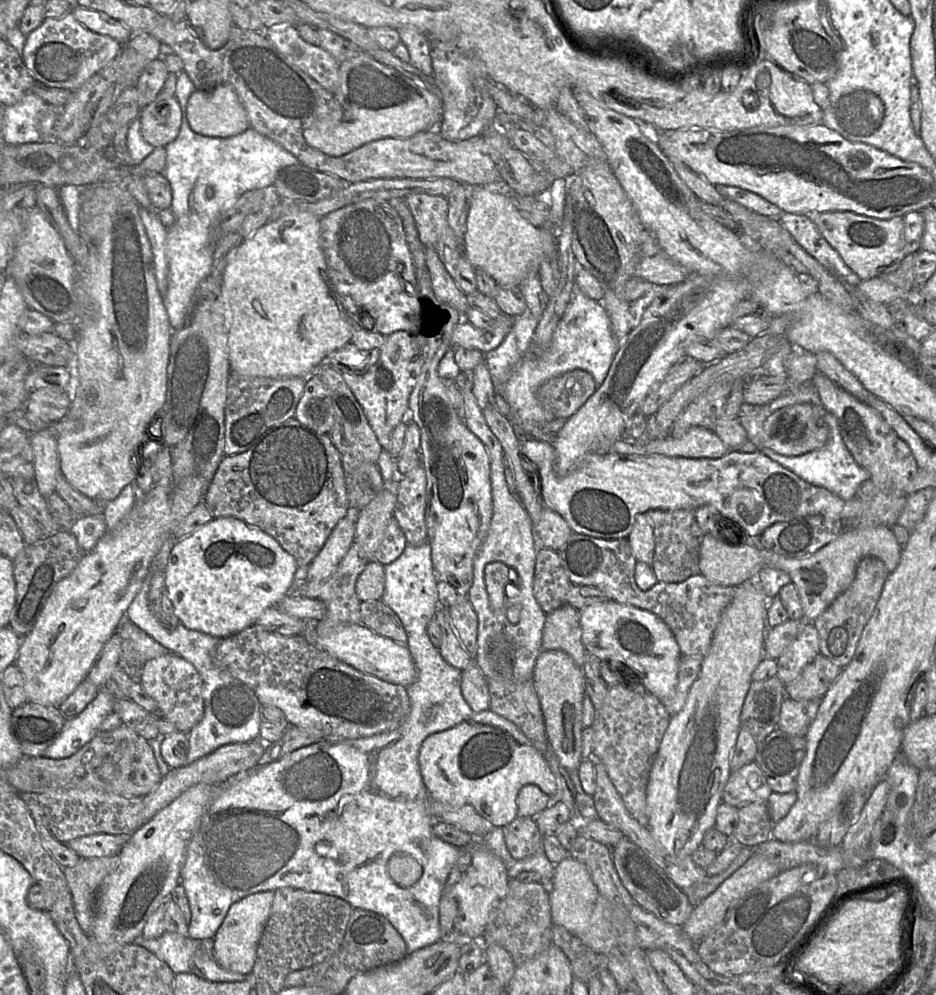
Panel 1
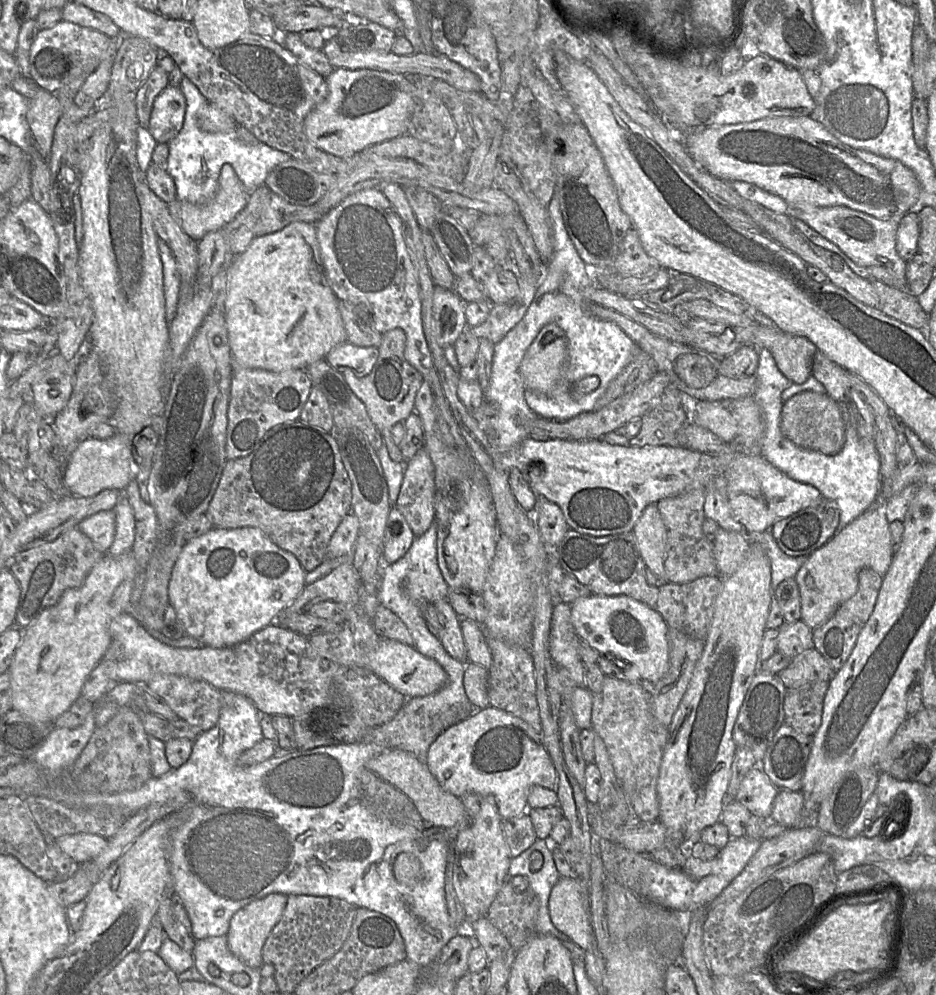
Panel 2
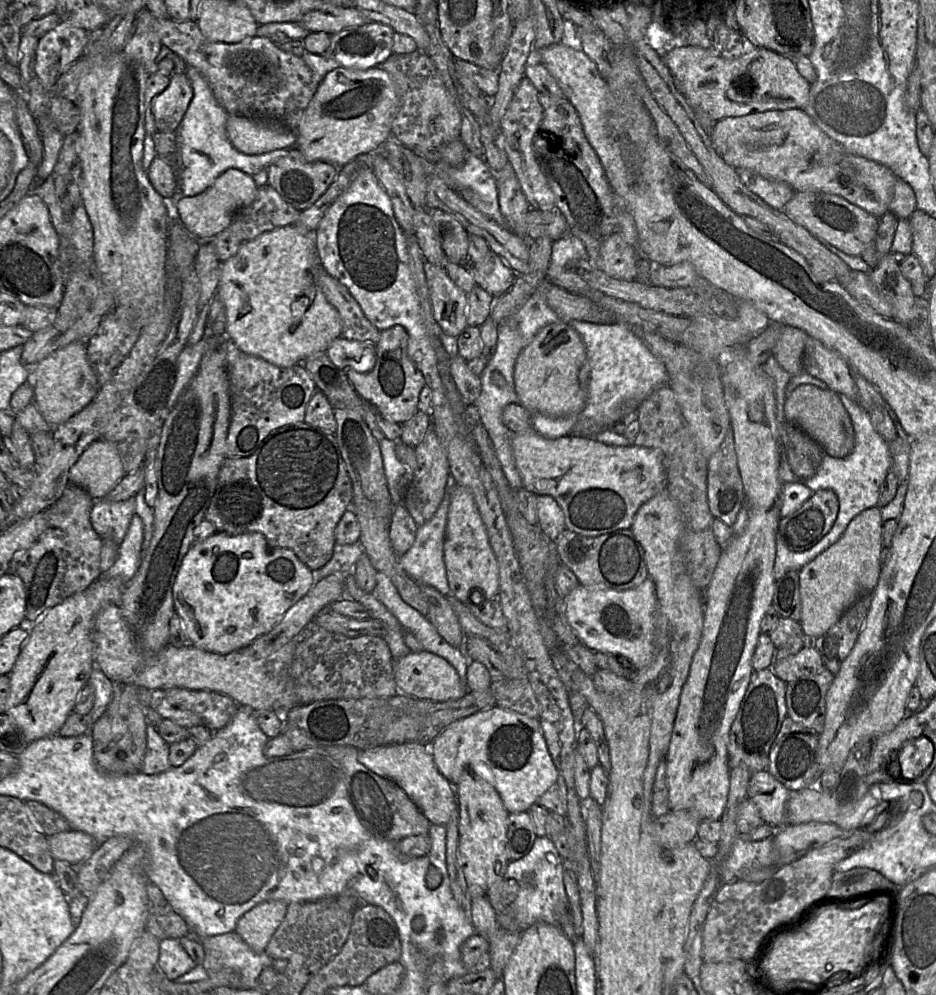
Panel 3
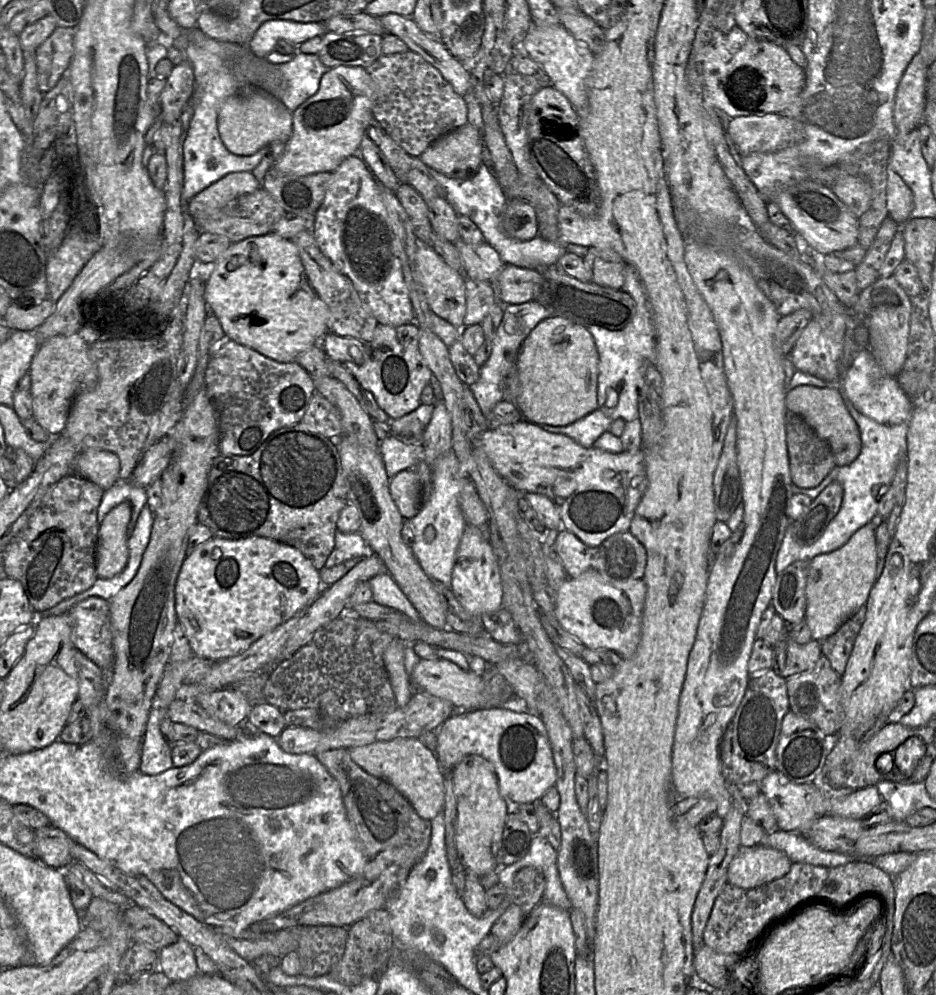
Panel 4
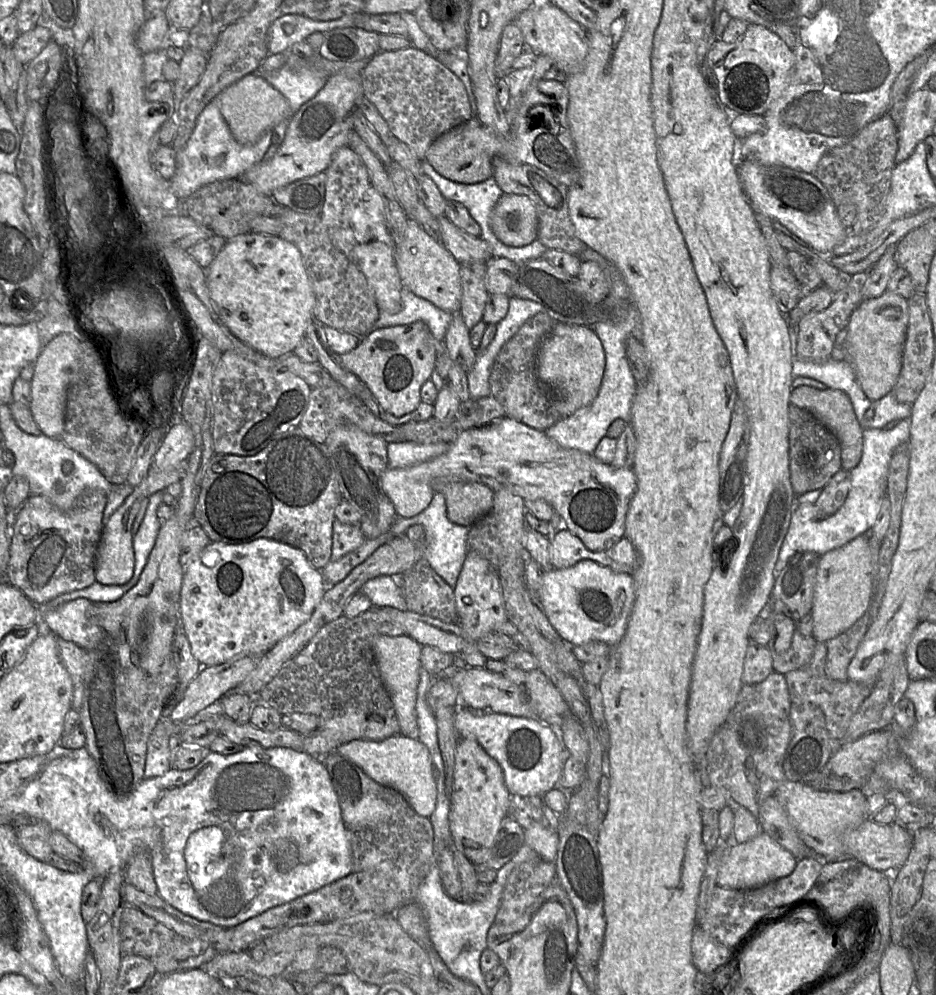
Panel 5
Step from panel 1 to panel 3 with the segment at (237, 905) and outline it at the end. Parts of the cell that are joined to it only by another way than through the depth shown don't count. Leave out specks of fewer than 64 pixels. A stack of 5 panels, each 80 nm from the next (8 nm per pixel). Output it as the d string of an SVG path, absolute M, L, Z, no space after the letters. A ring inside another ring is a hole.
M280 900L262 902L247 911L237 922L235 933L255 952L265 951L280 926L288 904Z

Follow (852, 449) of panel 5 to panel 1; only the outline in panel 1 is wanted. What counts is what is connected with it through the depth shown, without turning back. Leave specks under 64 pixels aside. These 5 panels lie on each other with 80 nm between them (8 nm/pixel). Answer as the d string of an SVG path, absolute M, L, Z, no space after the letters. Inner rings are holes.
M808 403L788 405L773 412L763 424L763 445L785 456L800 456L823 448L829 440L829 428L821 417L823 413L822 408Z

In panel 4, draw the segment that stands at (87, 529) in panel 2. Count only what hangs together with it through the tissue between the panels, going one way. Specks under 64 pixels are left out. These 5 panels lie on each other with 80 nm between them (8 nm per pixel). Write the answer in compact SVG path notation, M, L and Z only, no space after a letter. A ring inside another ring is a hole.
M131 481L117 482L109 490L105 491L97 511L99 525L104 521L108 513L123 502L129 502L132 507L131 518L127 526L127 535L130 537L134 531L138 516L146 506L146 488L138 486Z

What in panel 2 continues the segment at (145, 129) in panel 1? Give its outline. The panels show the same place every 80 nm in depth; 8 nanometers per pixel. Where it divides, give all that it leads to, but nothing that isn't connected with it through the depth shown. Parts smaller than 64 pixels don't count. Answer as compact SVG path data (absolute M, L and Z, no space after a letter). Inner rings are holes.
M168 85L154 100L148 131L157 143L169 143L180 132L186 99L179 86Z

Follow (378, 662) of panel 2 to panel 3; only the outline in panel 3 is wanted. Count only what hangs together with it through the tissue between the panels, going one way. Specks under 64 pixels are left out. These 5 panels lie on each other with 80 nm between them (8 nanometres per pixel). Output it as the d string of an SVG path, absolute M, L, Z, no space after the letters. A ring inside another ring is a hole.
M425 650L410 651L404 657L395 659L393 670L399 693L409 697L445 702L462 698L469 691L447 660Z

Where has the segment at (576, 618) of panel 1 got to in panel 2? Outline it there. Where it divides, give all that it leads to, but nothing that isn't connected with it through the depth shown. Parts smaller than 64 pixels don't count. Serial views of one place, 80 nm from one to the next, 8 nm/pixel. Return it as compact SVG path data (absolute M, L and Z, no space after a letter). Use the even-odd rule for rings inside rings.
M553 603L548 651L555 666L567 669L577 687L584 688L583 663L576 648L577 634L571 622L571 604Z

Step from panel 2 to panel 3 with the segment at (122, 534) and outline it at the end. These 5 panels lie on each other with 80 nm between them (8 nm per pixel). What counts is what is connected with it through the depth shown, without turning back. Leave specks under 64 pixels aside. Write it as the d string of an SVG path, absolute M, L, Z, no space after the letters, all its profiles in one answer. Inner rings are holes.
M138 515L131 519L125 538L119 545L115 564L101 575L102 579L119 578L127 585L142 561L143 522Z

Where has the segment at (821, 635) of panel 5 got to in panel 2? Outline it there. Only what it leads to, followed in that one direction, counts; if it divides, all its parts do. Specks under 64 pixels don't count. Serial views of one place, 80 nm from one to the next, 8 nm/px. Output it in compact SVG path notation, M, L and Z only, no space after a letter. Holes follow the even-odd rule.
M876 503L808 555L797 571L794 577L800 593L800 620L812 630L826 622L843 602L856 593L858 573L862 568L870 568L884 577L894 550L884 505Z

